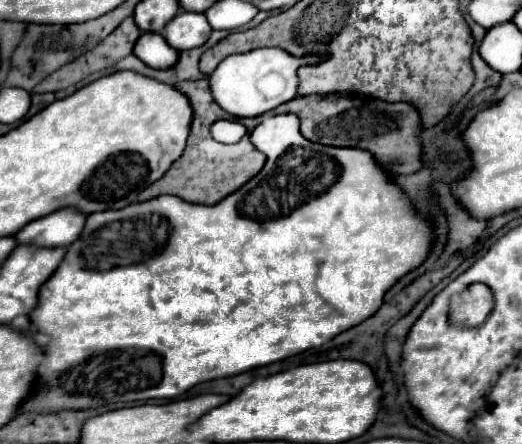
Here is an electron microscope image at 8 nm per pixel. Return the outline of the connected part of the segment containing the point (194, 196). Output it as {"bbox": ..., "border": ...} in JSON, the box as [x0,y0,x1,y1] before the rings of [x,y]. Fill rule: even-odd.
{"bbox":[138,79,266,205],"border":[[[208,79],[180,81],[174,87],[188,97],[192,111],[194,111],[188,145],[186,145],[182,157],[176,163],[172,163],[168,173],[160,181],[154,181],[148,189],[144,189],[144,193],[140,193],[138,201],[148,201],[152,197],[168,193],[168,195],[176,195],[188,203],[216,205],[230,193],[236,193],[254,175],[258,175],[266,163],[266,155],[262,151],[258,151],[252,143],[248,143],[248,137],[246,137],[246,145],[222,145],[212,139],[210,125],[216,121],[216,111],[222,111],[222,109],[212,99]],[[210,181],[212,181],[212,191],[210,191]],[[210,193],[212,193],[212,197],[210,197]]]}

